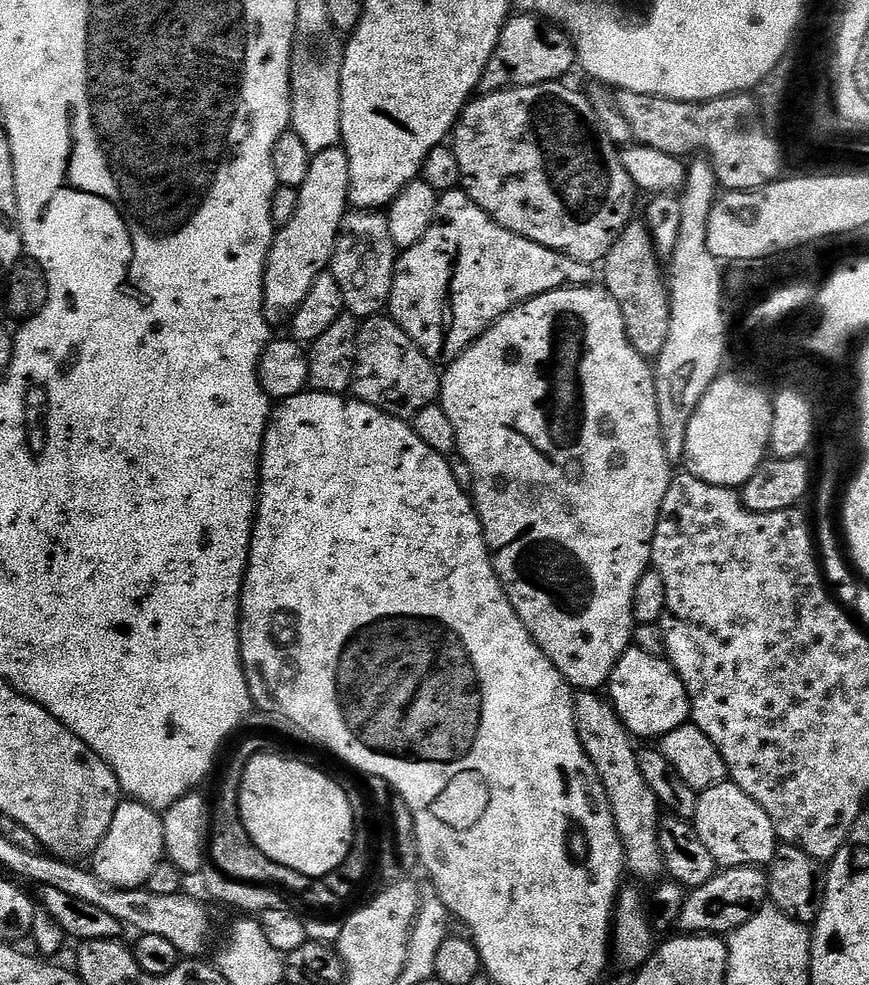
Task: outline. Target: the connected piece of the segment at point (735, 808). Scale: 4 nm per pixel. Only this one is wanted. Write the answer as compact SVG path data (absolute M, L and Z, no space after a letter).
M725 782L710 786L695 799L696 833L698 838L702 838L706 850L714 854L721 869L767 866L772 863L778 847L774 822L770 822L766 810L762 810L762 806L754 802L754 798L747 796L737 784Z

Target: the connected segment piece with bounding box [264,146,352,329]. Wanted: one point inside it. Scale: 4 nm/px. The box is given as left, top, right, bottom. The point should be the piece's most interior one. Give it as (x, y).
(302, 250)

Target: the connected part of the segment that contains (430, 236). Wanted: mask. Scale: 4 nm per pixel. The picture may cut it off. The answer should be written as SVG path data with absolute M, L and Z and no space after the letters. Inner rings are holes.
M463 190L445 192L437 199L436 219L426 234L417 244L397 255L387 311L396 325L428 355L429 360L451 362L511 308L559 288L591 285L592 272L594 268L591 264L563 256L495 224Z

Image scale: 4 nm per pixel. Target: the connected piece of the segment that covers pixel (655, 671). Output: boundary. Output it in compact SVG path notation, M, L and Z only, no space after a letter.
M629 647L628 651L620 655L616 669L612 671L610 699L621 722L628 727L633 737L659 738L689 723L688 695L684 683L663 655L655 656L652 652L643 652L636 647Z

